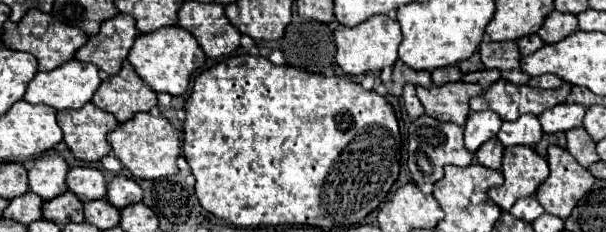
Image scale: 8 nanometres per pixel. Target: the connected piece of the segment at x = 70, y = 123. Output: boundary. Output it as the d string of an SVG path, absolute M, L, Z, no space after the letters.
M92 102L80 110L60 110L58 124L64 132L64 142L78 160L100 162L110 154L112 146L106 140L106 134L118 126L116 118Z

